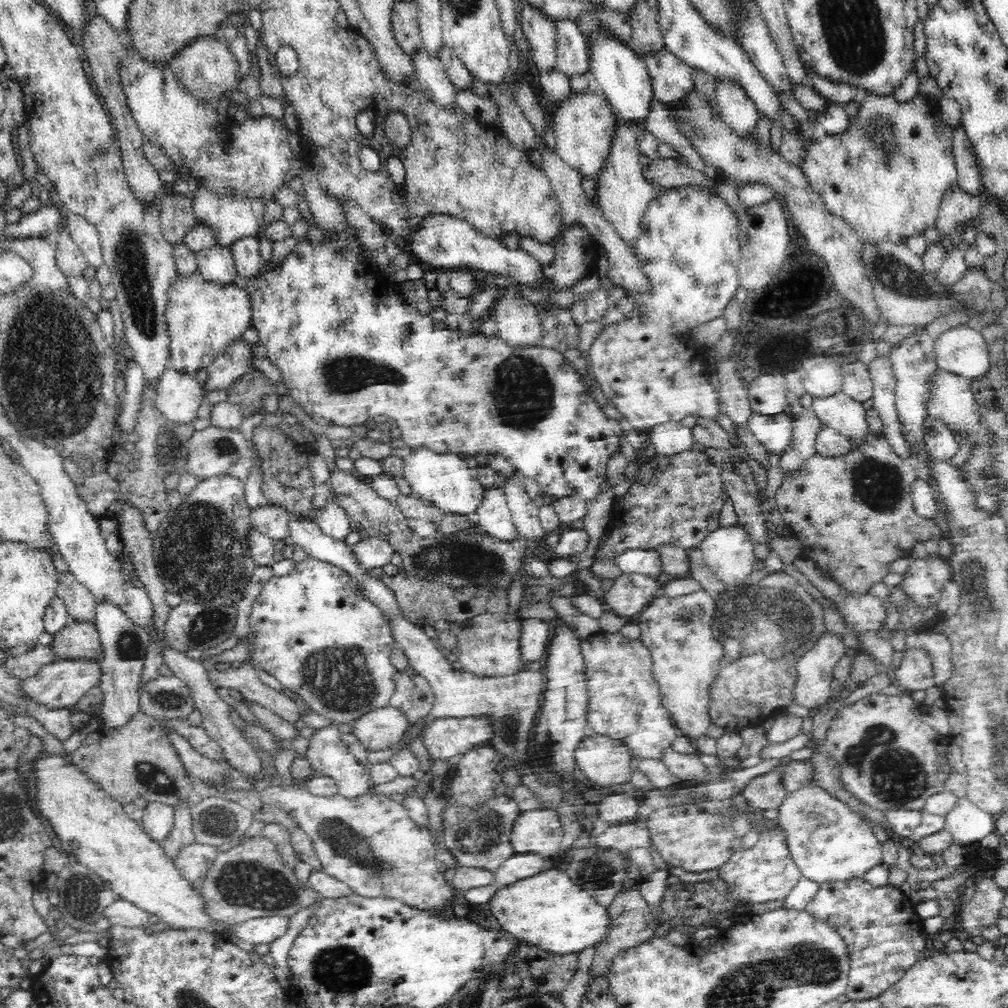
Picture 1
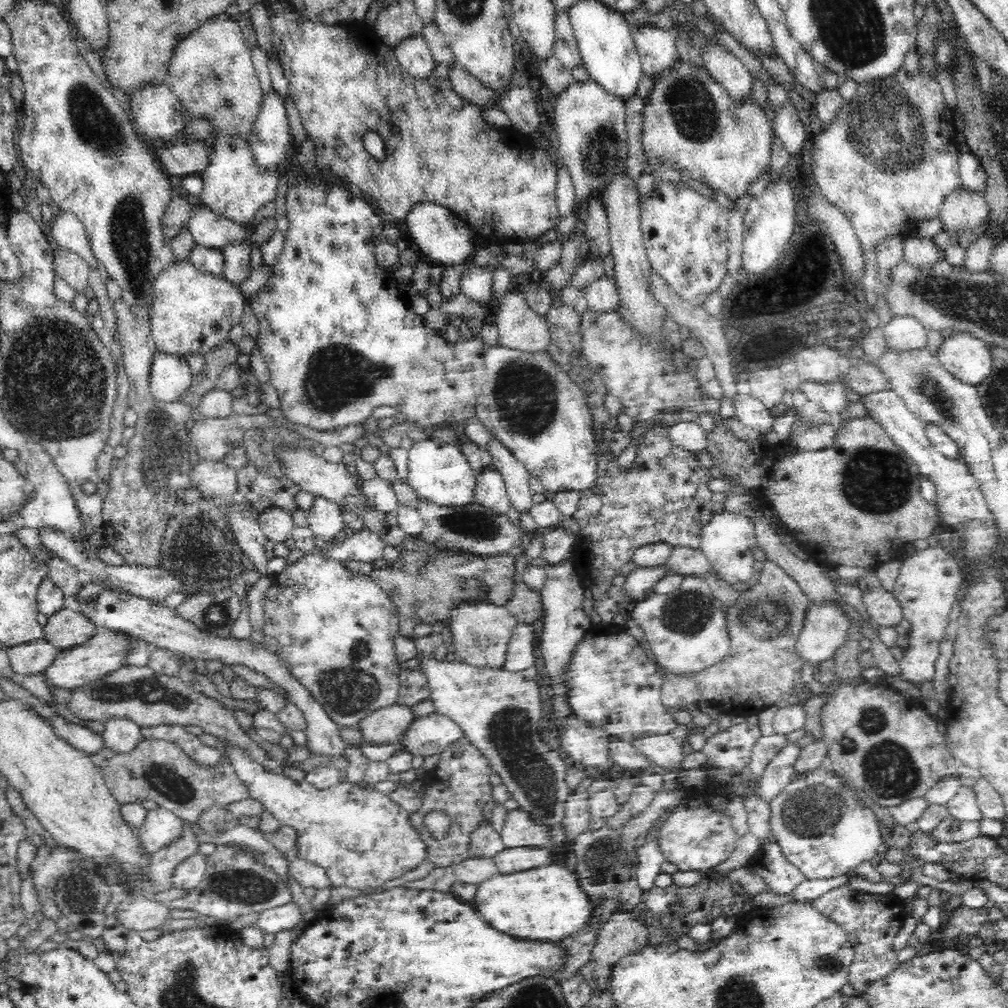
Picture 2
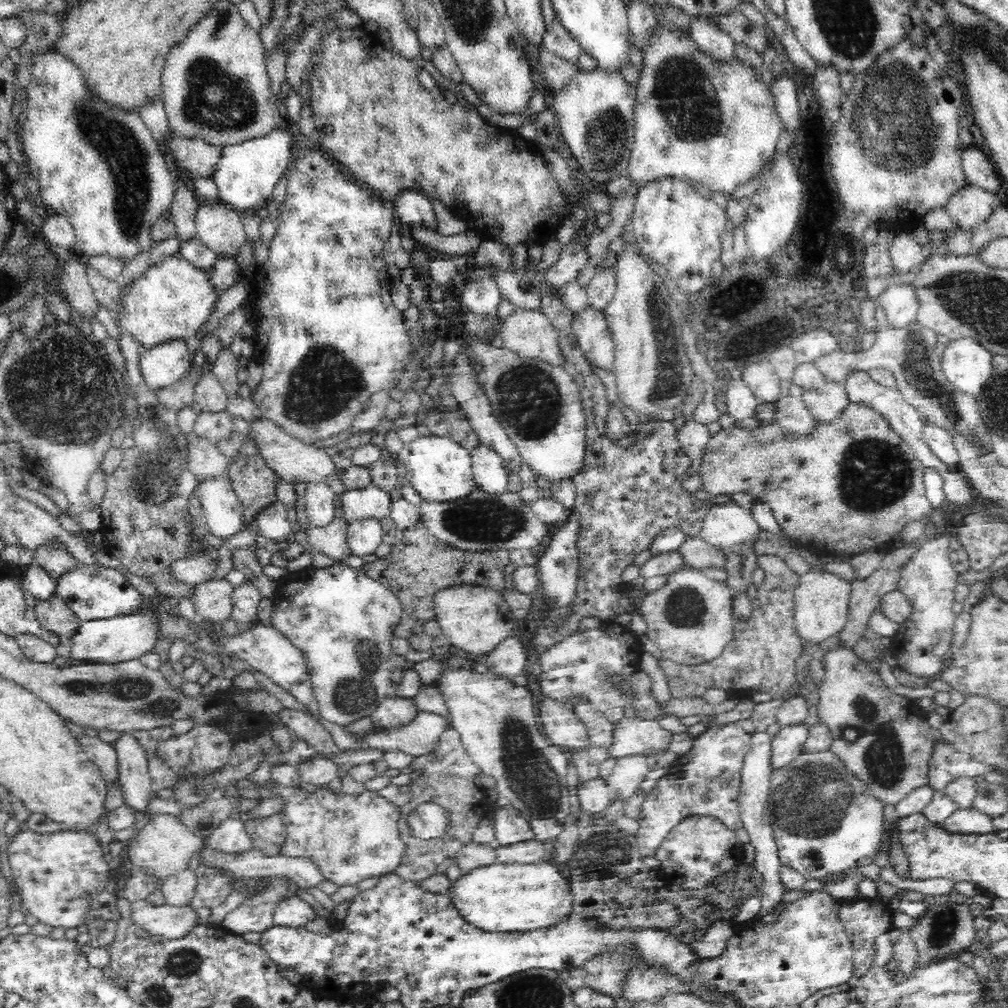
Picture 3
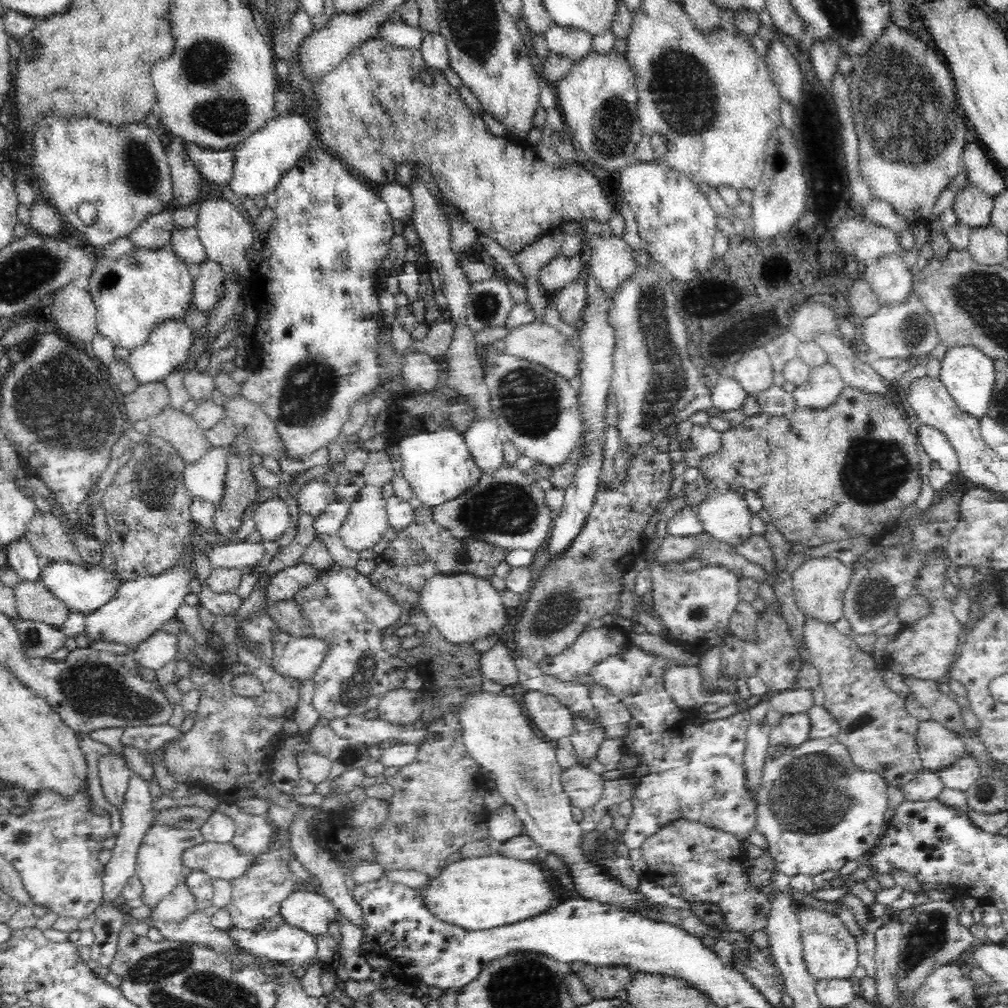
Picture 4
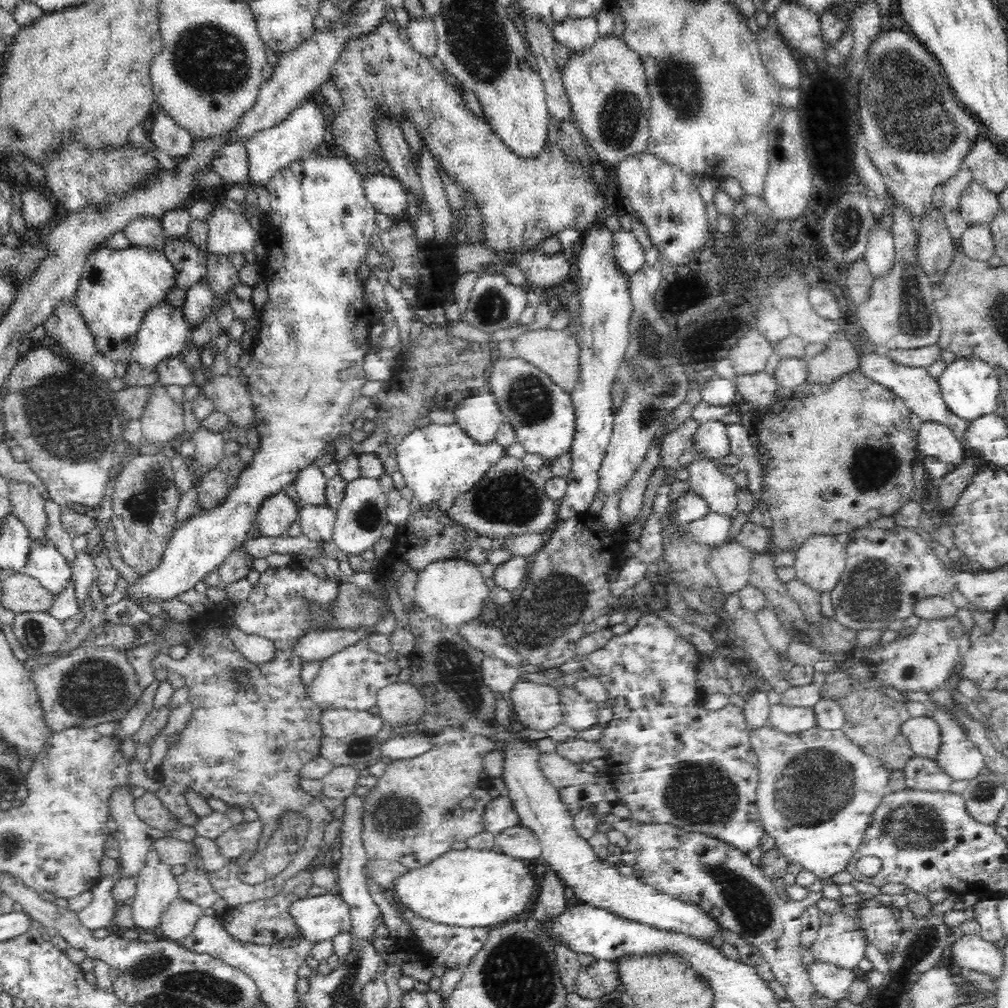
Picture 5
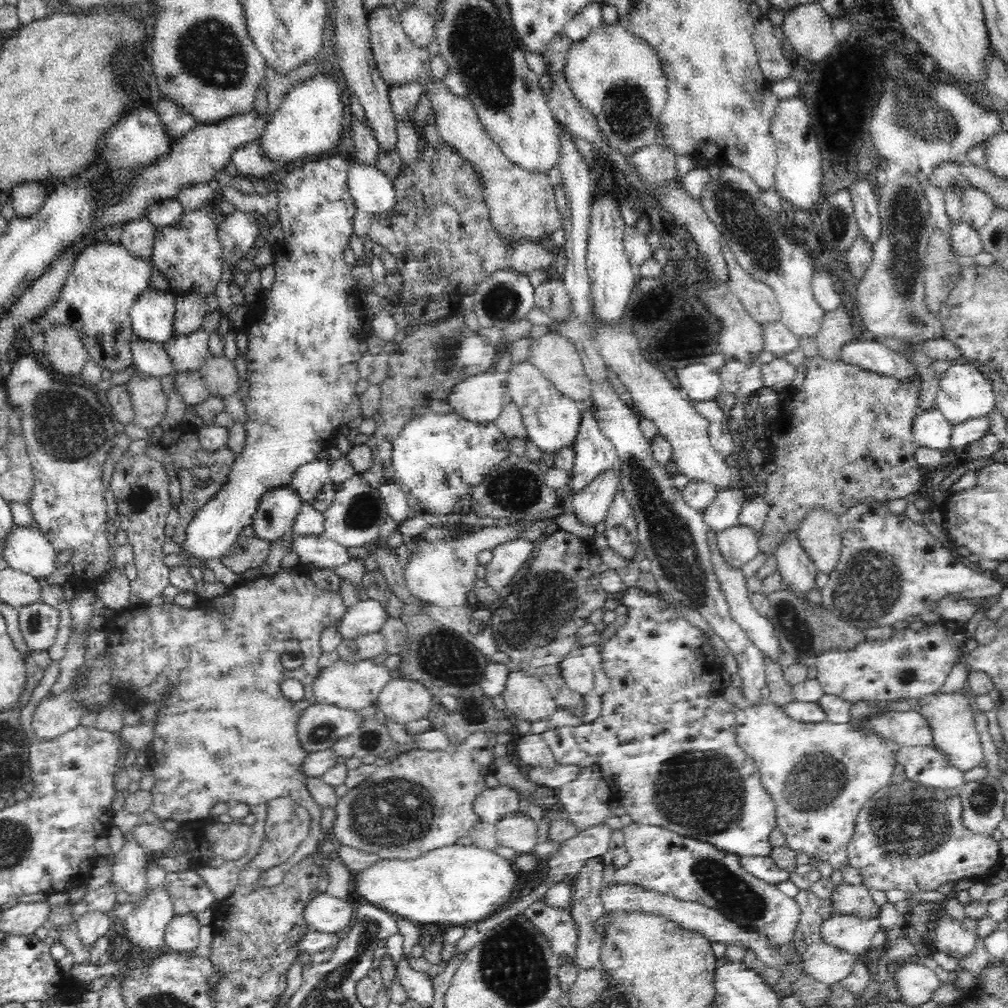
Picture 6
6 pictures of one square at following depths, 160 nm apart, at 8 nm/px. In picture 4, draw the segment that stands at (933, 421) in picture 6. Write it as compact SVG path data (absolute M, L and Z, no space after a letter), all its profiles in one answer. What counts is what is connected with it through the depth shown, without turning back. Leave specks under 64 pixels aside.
M922 424L917 429L917 436L932 463L937 463L942 470L946 470L948 473L955 474L959 472L957 452L943 432Z

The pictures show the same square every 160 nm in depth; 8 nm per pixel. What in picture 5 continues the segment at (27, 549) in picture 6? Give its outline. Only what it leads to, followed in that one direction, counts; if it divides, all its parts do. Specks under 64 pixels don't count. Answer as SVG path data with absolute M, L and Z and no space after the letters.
M33 540L31 556L24 572L39 580L55 596L64 592L72 582L70 562L53 547L44 547Z

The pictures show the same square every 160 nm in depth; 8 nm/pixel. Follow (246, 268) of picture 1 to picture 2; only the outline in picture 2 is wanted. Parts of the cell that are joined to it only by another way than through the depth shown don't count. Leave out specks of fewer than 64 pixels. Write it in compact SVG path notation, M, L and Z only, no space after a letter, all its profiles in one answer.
M244 237L239 241L228 243L223 248L224 253L224 275L227 281L239 285L244 282L252 273L252 260L250 260L250 252L254 246L250 245L250 241Z

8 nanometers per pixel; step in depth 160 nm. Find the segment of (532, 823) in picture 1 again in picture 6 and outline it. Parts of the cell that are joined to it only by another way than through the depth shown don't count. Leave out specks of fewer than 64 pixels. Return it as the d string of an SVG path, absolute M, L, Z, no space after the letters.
M509 785L487 788L474 800L474 812L480 820L496 826L506 814L519 812L520 795Z

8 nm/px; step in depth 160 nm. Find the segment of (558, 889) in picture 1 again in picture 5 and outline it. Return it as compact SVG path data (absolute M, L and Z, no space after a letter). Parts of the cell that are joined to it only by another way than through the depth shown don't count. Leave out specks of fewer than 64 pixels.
M496 848L490 851L451 849L422 870L410 869L410 872L404 874L391 890L396 891L393 895L396 901L408 905L418 915L438 924L462 928L494 928L508 920L518 919L518 914L522 914L526 908L534 904L534 874L522 860L512 858Z

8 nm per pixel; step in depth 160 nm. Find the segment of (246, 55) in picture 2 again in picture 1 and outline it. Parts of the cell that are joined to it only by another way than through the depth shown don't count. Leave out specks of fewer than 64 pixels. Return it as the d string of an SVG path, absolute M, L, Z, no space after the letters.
M213 35L194 39L189 46L180 50L169 61L169 66L190 93L194 93L196 97L208 101L213 106L217 105L226 92L232 92L241 80L237 73L238 62L236 62L234 54L230 52L228 46L222 44Z

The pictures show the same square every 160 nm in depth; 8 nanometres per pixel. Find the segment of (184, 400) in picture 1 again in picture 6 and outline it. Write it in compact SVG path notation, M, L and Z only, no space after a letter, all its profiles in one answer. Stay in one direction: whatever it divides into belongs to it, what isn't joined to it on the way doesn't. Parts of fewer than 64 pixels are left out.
M152 288L144 290L130 310L134 336L139 342L151 342L159 346L166 344L177 337L174 331L175 312L175 294Z

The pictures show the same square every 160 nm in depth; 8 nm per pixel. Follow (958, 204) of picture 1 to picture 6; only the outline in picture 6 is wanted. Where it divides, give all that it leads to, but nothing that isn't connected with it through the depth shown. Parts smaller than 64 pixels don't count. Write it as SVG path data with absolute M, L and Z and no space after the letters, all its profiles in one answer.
M970 186L963 189L961 196L962 218L977 232L984 228L996 207L987 193Z

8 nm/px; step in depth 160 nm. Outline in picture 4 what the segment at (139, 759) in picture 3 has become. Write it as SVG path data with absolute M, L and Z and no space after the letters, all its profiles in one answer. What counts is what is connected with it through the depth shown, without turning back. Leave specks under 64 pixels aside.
M132 773L127 784L124 802L119 808L122 826L117 833L112 855L108 863L104 865L104 896L102 896L102 900L106 900L106 903L112 903L121 894L122 887L126 884L126 881L135 875L137 850L146 831L154 825L154 818L159 812L152 808L151 802L152 792L150 792L150 784L142 776Z

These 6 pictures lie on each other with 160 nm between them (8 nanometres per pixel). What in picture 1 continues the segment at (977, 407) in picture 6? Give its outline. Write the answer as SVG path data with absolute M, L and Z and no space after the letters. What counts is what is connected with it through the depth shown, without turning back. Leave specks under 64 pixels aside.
M966 325L944 330L934 341L936 362L941 370L975 379L990 368L989 348L982 332Z

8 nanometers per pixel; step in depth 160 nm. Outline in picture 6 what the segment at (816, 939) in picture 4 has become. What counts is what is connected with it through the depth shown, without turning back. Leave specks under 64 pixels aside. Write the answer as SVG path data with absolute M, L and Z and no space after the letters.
M833 912L821 924L821 940L824 945L860 958L867 953L874 934L878 932L878 918L860 920L849 914Z

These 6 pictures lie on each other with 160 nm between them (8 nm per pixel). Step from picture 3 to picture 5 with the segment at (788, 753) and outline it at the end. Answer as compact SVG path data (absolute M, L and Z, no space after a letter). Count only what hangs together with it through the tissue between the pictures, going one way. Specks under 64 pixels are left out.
M773 703L769 710L769 726L782 734L800 734L816 726L815 712L808 708L792 708Z

